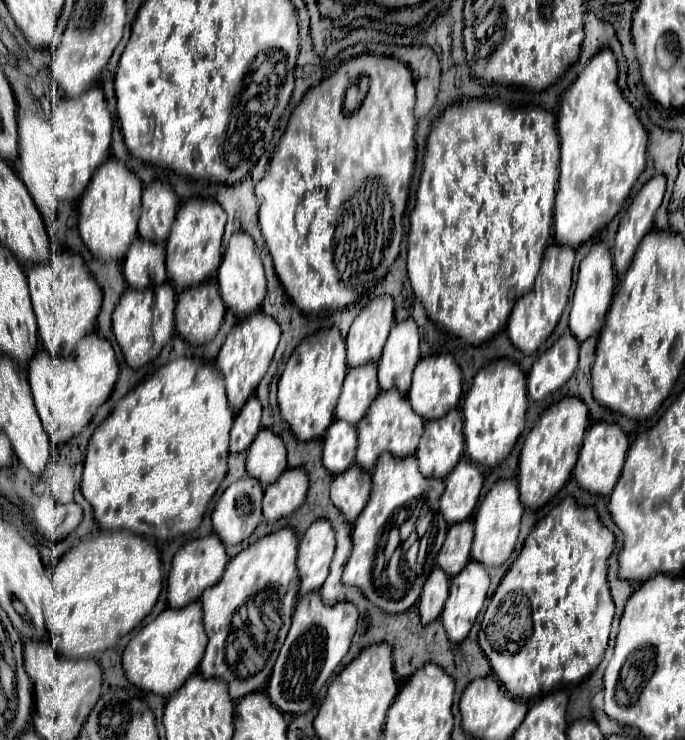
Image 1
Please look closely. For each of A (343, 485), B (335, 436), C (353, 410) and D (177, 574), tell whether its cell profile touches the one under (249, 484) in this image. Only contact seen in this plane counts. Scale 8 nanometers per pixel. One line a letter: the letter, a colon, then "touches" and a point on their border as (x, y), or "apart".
A: apart
B: apart
C: apart
D: touches (219, 537)

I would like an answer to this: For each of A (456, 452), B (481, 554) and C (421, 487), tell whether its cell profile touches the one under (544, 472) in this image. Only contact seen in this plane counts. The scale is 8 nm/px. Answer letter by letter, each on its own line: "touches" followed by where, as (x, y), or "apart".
A: apart
B: touches (519, 494)
C: apart

